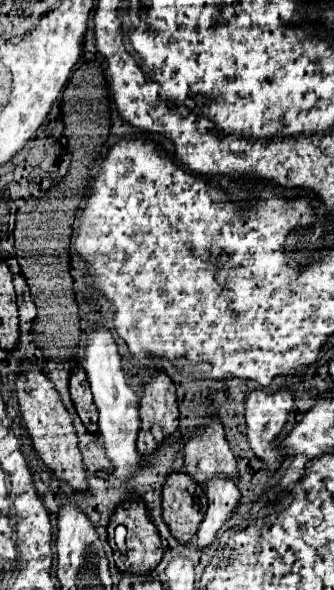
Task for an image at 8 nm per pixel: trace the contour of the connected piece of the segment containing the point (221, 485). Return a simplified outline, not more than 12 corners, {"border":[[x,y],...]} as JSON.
{"border":[[232,480],[204,486],[206,516],[196,532],[198,550],[212,546],[216,532],[234,516],[240,490]]}

